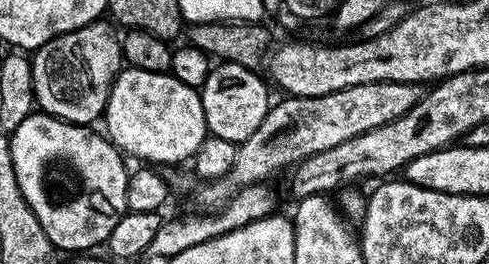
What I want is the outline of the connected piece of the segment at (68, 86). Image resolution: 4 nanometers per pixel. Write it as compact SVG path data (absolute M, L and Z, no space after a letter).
M103 20L82 25L50 39L31 54L34 101L43 112L72 125L91 126L100 121L108 96L122 68L122 41Z

